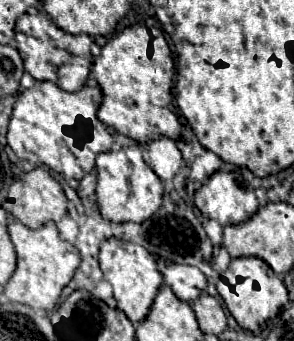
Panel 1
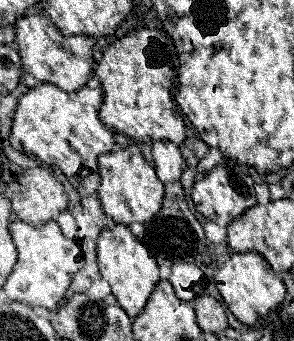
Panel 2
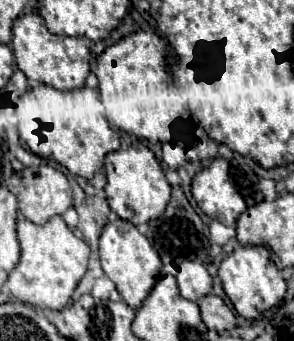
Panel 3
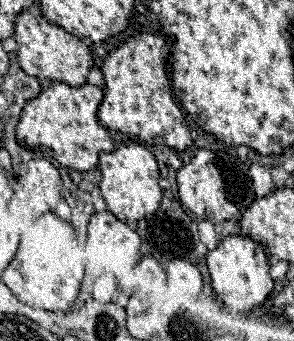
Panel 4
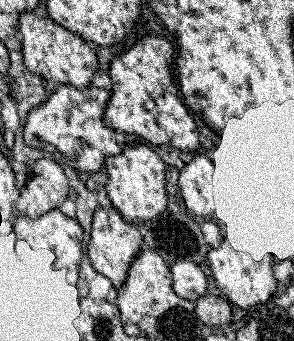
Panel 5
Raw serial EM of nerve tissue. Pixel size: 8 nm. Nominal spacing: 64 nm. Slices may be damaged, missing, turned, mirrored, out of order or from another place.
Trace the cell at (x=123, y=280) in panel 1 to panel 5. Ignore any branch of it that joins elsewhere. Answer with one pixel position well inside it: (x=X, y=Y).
(x=114, y=244)

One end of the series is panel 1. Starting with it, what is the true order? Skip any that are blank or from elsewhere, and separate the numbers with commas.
1, 2, 3, 4, 5

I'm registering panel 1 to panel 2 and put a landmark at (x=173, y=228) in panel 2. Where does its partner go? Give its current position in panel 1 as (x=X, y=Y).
(x=173, y=228)

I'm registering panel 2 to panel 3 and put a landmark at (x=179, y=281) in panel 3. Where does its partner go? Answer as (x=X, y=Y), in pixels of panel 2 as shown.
(x=174, y=282)

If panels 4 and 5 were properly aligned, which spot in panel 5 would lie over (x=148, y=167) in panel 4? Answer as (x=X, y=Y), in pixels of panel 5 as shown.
(x=152, y=168)

